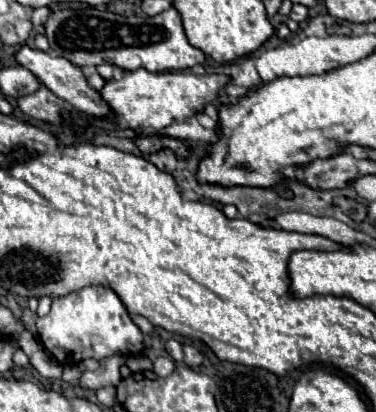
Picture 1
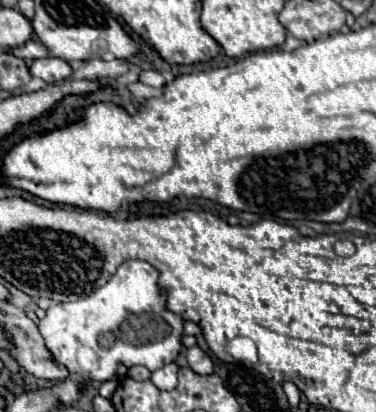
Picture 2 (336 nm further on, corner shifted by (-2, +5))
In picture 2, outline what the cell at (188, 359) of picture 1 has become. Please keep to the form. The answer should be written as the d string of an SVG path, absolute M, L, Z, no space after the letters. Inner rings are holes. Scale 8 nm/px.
M196 345L192 349L188 349L188 365L192 371L196 371L198 375L210 375L212 373L212 359Z

